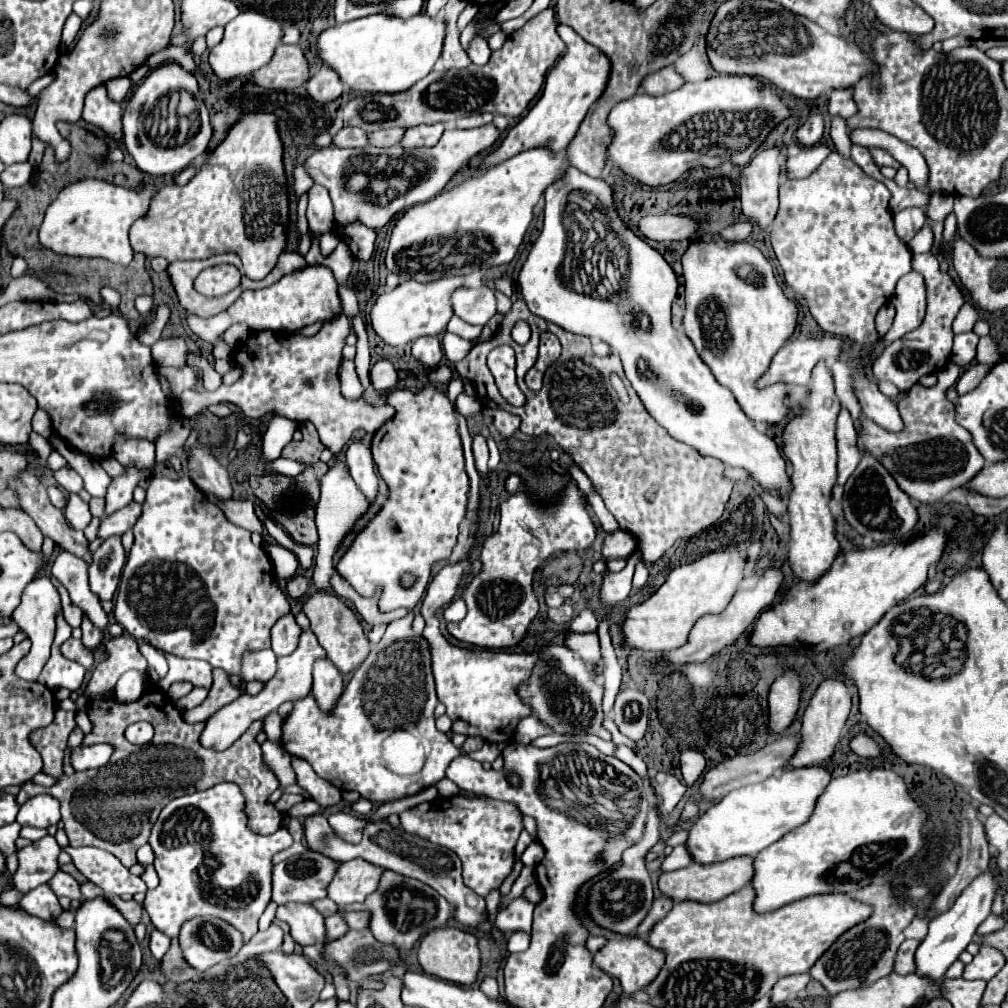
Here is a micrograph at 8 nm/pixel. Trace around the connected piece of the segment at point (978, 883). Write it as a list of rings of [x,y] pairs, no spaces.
[[[991,871],[979,875],[977,879],[973,879],[973,883],[957,897],[955,905],[937,915],[935,919],[929,921],[929,933],[923,939],[923,943],[917,947],[915,951],[915,973],[919,977],[933,977],[933,981],[943,979],[945,971],[953,965],[953,961],[957,961],[957,957],[965,951],[965,947],[969,945],[969,941],[973,939],[977,927],[987,919],[987,915],[991,913],[991,901],[995,895],[995,885],[997,879],[991,875]]]

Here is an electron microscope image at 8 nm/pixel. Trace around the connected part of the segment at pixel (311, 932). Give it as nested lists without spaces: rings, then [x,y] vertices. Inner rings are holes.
[[[279,905],[276,918],[285,921],[291,929],[291,937],[299,945],[325,945],[323,915],[311,905]]]

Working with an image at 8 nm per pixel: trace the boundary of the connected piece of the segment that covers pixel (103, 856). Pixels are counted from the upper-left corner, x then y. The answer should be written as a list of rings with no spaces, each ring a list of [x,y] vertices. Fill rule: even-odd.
[[[95,847],[62,848],[73,857],[73,865],[91,883],[97,883],[107,895],[135,895],[145,893],[147,885],[141,877],[131,875],[129,869],[111,853]]]

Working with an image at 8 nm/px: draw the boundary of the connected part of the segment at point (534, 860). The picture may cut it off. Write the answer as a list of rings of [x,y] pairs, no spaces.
[[[531,843],[527,849],[525,849],[525,853],[521,855],[521,861],[523,861],[523,865],[537,865],[539,861],[541,861],[541,857],[543,857],[543,849],[541,849],[541,843]]]

